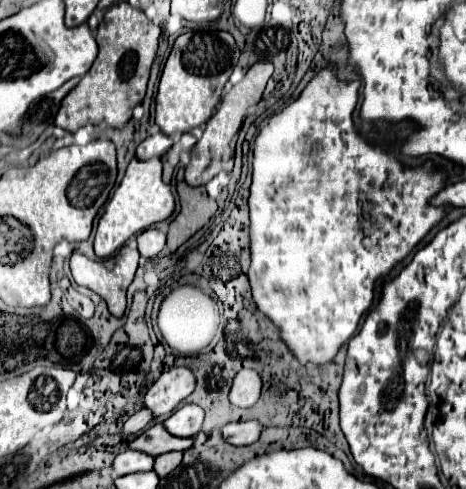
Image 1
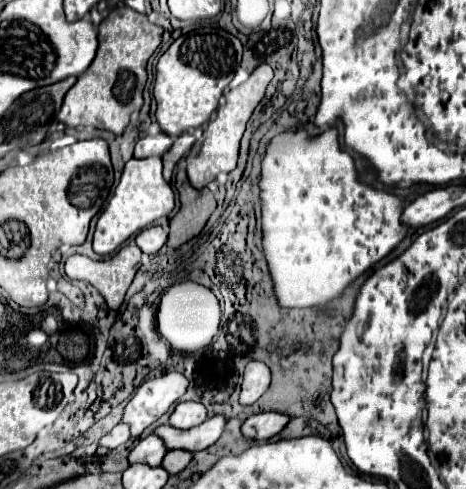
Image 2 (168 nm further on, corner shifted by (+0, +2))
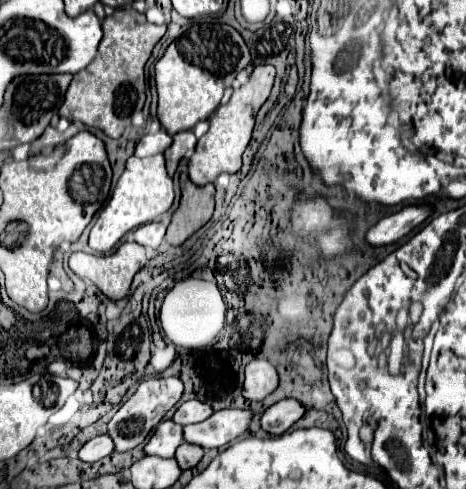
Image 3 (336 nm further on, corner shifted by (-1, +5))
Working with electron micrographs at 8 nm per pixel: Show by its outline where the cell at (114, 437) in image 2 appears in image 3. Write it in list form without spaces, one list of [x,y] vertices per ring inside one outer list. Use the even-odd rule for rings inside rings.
[[[100,434],[100,436],[88,440],[82,446],[80,452],[78,452],[78,456],[80,456],[80,460],[92,464],[92,462],[98,462],[98,460],[106,458],[112,452],[114,452],[114,440],[110,438],[110,434]]]

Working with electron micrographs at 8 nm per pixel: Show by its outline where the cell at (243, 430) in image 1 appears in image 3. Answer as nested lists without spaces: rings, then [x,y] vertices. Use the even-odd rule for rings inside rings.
[[[280,400],[266,408],[266,412],[260,418],[260,426],[264,432],[272,436],[284,434],[296,420],[304,416],[306,408],[298,400]]]

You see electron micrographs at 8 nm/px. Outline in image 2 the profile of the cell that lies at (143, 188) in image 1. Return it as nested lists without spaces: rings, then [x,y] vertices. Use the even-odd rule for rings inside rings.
[[[134,148],[132,159],[125,163],[121,181],[115,189],[115,195],[111,197],[109,205],[103,209],[103,213],[97,219],[95,237],[93,237],[93,251],[97,255],[105,257],[105,255],[115,253],[123,245],[123,241],[127,241],[131,235],[135,235],[137,231],[145,229],[147,225],[151,225],[159,217],[165,217],[173,211],[175,193],[173,193],[171,185],[163,179],[162,156],[153,155],[153,157],[137,159]]]

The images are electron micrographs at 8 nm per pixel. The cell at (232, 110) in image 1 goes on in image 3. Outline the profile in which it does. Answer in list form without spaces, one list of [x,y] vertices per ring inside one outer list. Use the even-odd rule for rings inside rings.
[[[256,66],[250,74],[250,80],[232,92],[230,100],[222,104],[212,116],[210,116],[210,130],[198,140],[196,152],[188,162],[188,174],[190,180],[198,186],[204,186],[208,182],[214,182],[218,174],[222,172],[238,172],[242,168],[242,154],[250,142],[252,128],[254,128],[254,116],[260,110],[260,106],[270,96],[272,84],[274,84],[274,66]]]

